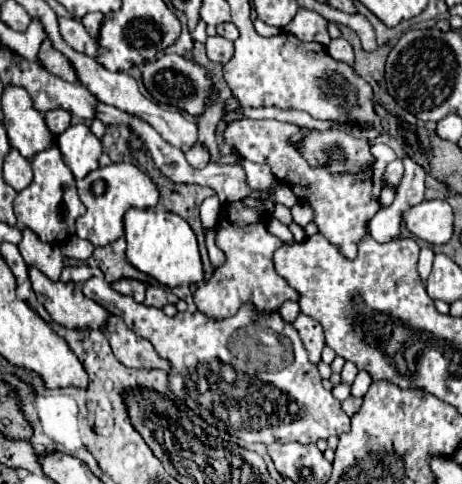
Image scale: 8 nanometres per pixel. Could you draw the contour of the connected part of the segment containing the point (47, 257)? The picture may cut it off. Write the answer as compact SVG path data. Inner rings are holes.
M25 229L23 239L19 243L19 251L27 265L35 265L51 281L59 281L63 269L63 253L57 245L43 243L31 229Z

